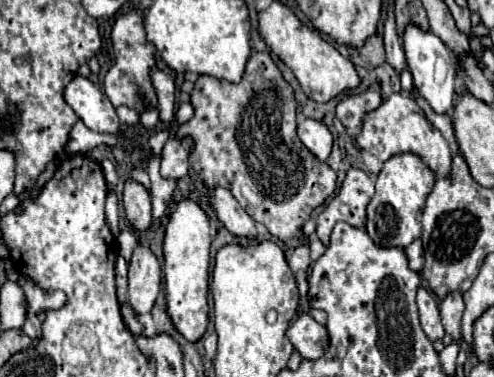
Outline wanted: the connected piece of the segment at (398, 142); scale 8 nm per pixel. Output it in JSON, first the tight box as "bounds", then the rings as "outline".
{"bounds":[356,93,452,177],"outline":[[[394,93],[382,105],[368,115],[364,115],[362,131],[356,137],[356,143],[362,151],[368,151],[376,155],[380,161],[388,161],[392,155],[412,151],[416,153],[438,177],[448,175],[450,163],[452,163],[452,151],[448,147],[448,141],[428,123],[422,109],[416,105],[414,99],[410,99],[406,93]]]}

